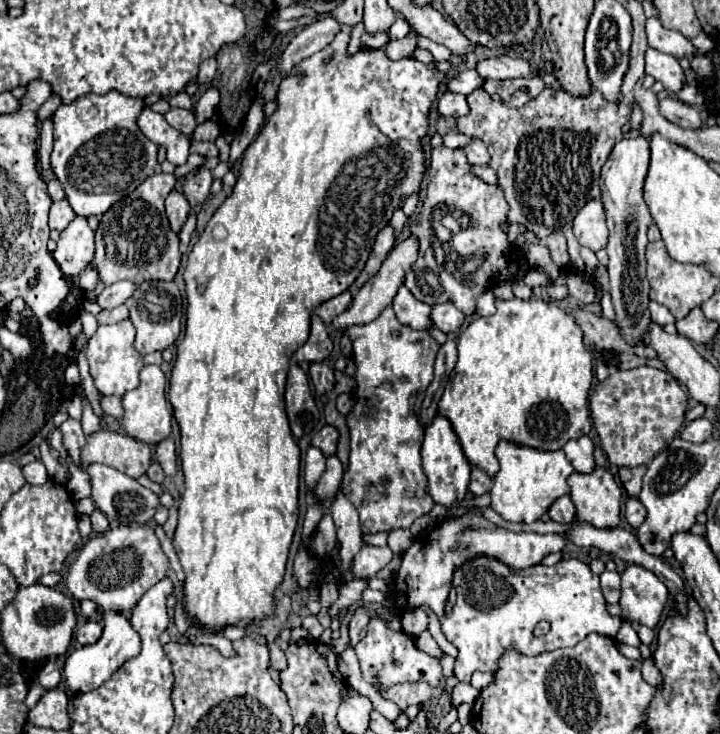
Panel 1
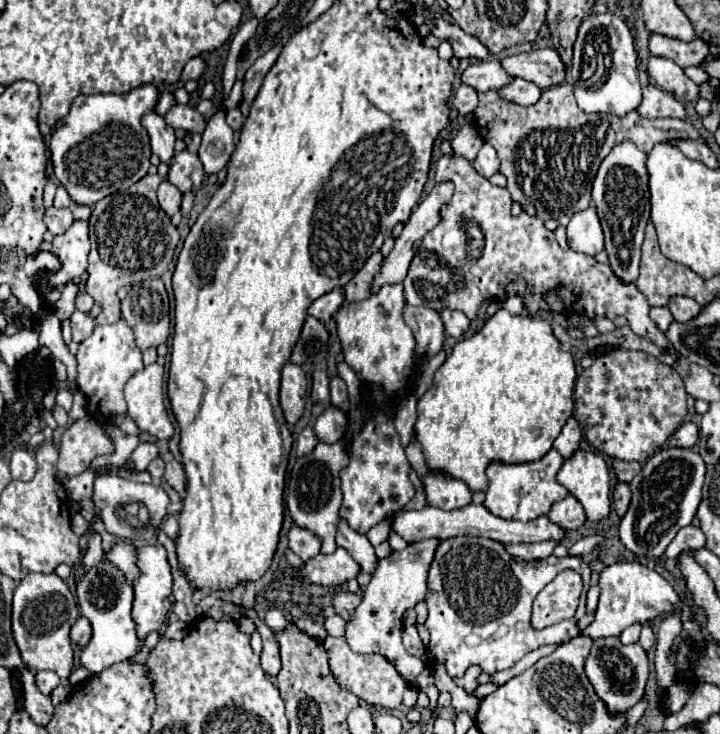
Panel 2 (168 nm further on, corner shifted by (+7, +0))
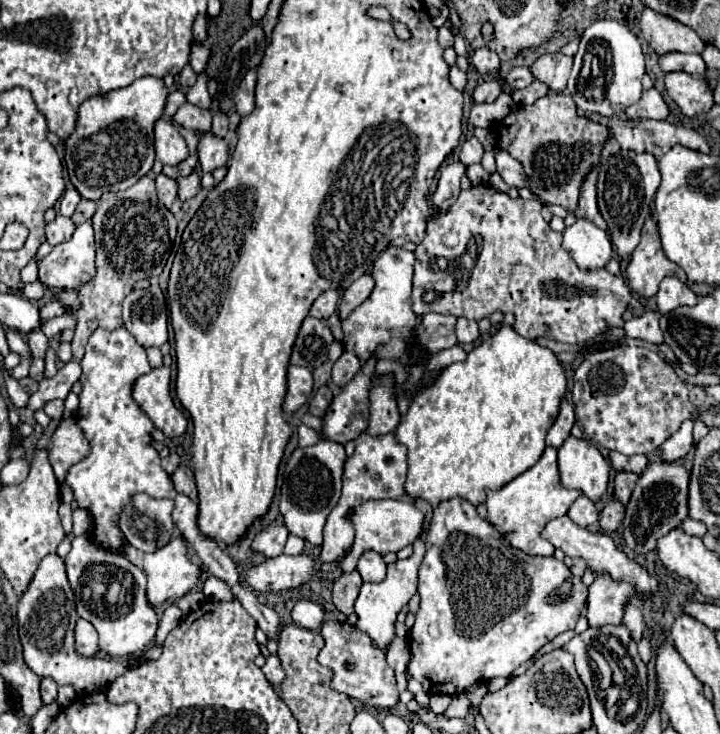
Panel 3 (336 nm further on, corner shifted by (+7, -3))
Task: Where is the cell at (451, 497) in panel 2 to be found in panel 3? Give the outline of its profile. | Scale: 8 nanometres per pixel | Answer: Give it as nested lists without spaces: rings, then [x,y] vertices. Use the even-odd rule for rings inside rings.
[[[453,497],[449,501],[441,501],[433,509],[433,521],[425,543],[427,555],[419,569],[421,607],[415,615],[413,629],[409,631],[411,661],[407,665],[407,673],[421,681],[429,695],[457,695],[473,685],[473,681],[509,677],[523,661],[531,659],[559,633],[575,629],[587,599],[587,587],[581,577],[575,577],[569,567],[555,557],[529,557],[513,549],[491,523],[477,515],[475,507],[467,499]],[[565,579],[571,579],[575,589],[571,599],[561,605],[547,605],[545,597],[549,591]]]

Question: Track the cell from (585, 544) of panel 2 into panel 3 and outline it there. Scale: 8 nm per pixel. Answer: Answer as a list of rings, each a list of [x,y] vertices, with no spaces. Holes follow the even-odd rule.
[[[611,499],[601,511],[601,521],[599,521],[601,529],[607,529],[607,535],[611,535],[621,525],[623,513],[625,513],[625,507],[617,499]]]

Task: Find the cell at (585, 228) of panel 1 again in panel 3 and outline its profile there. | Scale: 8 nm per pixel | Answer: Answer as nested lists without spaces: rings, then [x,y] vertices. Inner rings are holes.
[[[577,219],[563,233],[563,249],[583,269],[599,269],[613,257],[613,245],[607,231],[599,229],[589,219]]]

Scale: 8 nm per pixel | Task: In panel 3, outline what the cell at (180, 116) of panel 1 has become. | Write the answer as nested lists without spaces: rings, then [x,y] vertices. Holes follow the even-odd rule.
[[[183,103],[179,111],[173,115],[173,121],[185,129],[197,129],[205,133],[211,129],[211,111],[199,109],[191,103]]]

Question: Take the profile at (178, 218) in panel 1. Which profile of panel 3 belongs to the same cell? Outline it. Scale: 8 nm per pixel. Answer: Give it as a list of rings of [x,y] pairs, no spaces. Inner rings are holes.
[[[163,173],[157,175],[157,195],[159,195],[159,201],[161,201],[167,209],[171,209],[171,205],[173,205],[175,199],[177,199],[177,181],[165,177]]]

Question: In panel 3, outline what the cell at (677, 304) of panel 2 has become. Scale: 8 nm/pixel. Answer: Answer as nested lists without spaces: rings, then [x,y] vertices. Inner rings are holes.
[[[667,277],[665,281],[661,281],[659,285],[659,293],[655,295],[657,299],[657,305],[659,305],[659,313],[671,313],[673,309],[677,307],[683,307],[683,305],[697,305],[697,297],[693,295],[691,289],[687,289],[685,283],[677,281],[675,277]]]

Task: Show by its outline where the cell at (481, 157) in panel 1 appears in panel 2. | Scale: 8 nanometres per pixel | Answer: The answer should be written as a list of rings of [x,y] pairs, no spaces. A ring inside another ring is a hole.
[[[487,142],[481,146],[481,150],[473,162],[473,168],[485,178],[499,172],[499,158],[497,158],[497,152],[493,150],[493,146],[489,146]]]

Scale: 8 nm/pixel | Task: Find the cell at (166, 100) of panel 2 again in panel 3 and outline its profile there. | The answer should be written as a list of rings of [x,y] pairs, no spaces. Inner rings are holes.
[[[171,91],[169,93],[169,97],[167,97],[167,103],[165,103],[165,113],[163,113],[163,117],[165,119],[171,119],[173,117],[173,113],[181,107],[185,103],[185,93],[183,91]]]

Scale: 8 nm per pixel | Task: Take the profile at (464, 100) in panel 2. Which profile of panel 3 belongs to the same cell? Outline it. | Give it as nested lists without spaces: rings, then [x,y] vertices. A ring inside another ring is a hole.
[[[485,81],[475,87],[473,91],[473,103],[493,103],[501,93],[501,87],[497,81]]]

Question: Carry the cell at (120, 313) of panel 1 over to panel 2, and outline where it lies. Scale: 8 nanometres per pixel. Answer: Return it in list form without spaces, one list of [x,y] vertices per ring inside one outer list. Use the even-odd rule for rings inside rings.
[[[79,310],[69,318],[69,322],[71,322],[71,330],[73,330],[73,342],[77,342],[77,344],[81,340],[85,340],[95,328],[93,318],[89,314],[85,314],[85,312],[79,312]]]

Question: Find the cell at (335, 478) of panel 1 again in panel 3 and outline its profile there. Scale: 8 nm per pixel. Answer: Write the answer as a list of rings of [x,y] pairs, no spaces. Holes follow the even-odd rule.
[[[321,439],[317,445],[311,447],[297,447],[287,461],[287,467],[283,471],[283,485],[281,485],[281,515],[285,519],[285,527],[289,533],[309,541],[315,547],[321,547],[321,533],[325,527],[325,521],[333,507],[337,505],[341,497],[341,477],[343,477],[343,465],[345,465],[345,447],[327,439]]]

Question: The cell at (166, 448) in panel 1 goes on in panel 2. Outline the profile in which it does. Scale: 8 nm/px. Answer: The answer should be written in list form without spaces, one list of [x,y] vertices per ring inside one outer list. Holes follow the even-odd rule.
[[[163,452],[161,458],[165,460],[165,480],[167,480],[167,484],[173,490],[177,490],[177,494],[183,498],[185,496],[185,470],[183,470],[183,464],[177,462],[171,452]]]

